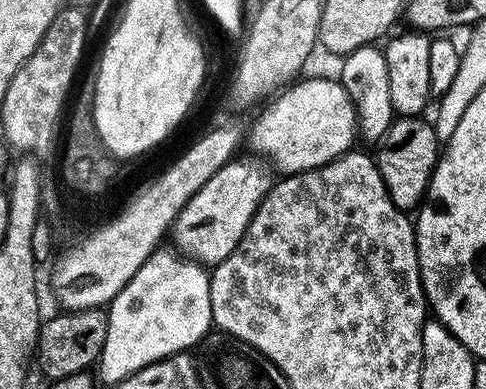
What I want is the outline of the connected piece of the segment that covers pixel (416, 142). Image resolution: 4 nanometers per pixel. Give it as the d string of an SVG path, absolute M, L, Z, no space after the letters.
M401 116L393 119L375 148L374 159L394 206L407 213L419 209L442 151L442 141L436 137L435 127L420 116Z

